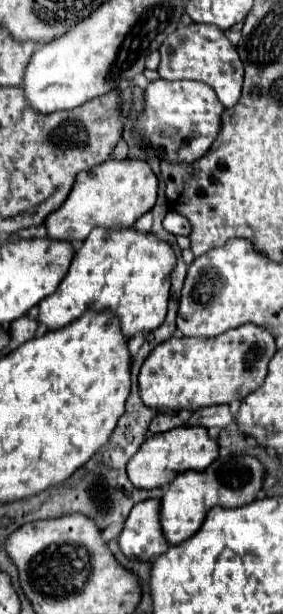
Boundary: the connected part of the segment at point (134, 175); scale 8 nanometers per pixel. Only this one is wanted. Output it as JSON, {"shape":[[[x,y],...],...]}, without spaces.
{"shape":[[[108,159],[92,171],[82,171],[64,205],[48,215],[48,237],[60,241],[84,241],[94,227],[132,227],[138,217],[150,211],[158,197],[158,179],[148,161],[140,159]]]}

